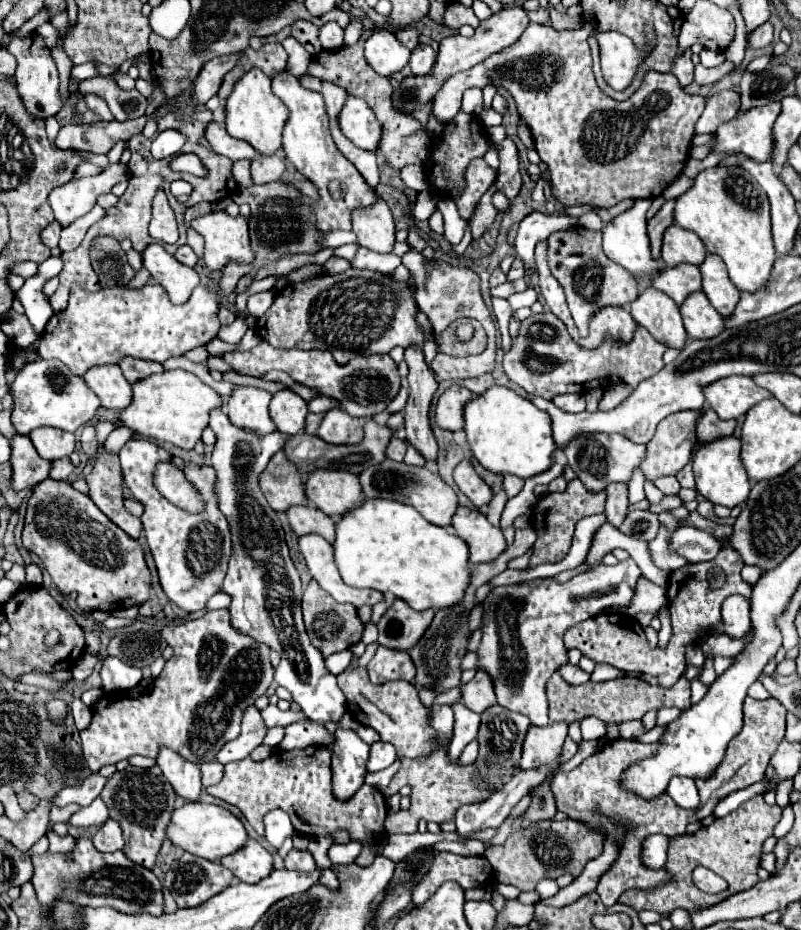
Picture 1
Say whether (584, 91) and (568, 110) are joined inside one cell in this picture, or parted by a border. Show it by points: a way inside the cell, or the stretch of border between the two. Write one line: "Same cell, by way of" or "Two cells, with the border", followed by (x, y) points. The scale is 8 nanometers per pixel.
Same cell, by way of (574, 98)

